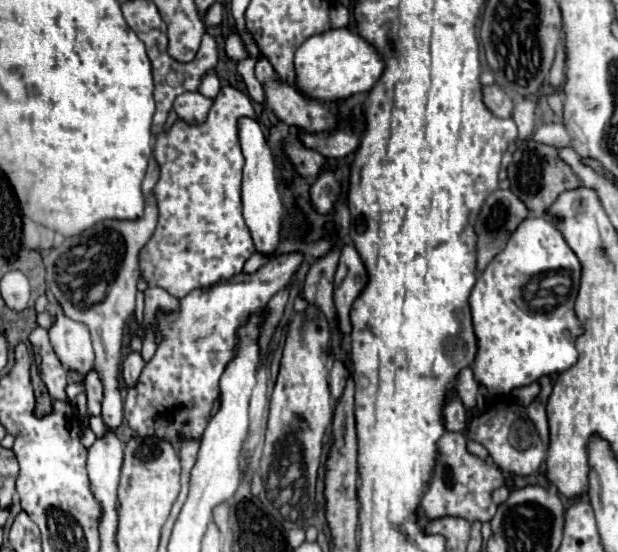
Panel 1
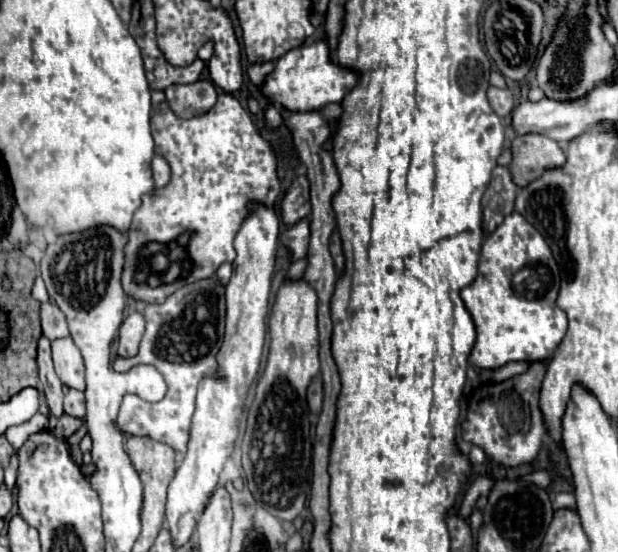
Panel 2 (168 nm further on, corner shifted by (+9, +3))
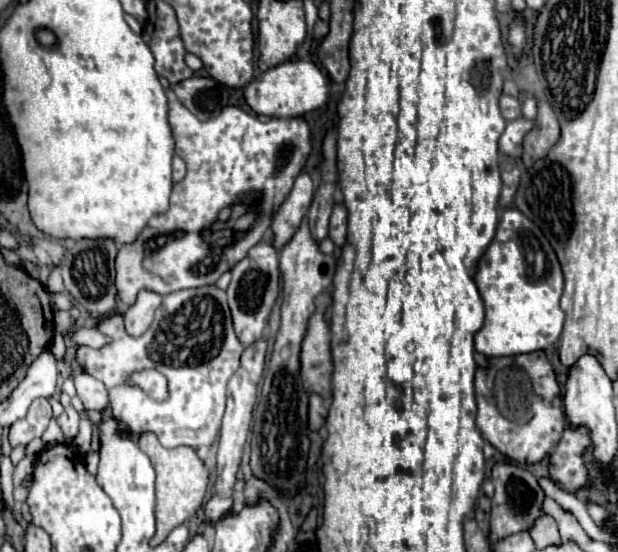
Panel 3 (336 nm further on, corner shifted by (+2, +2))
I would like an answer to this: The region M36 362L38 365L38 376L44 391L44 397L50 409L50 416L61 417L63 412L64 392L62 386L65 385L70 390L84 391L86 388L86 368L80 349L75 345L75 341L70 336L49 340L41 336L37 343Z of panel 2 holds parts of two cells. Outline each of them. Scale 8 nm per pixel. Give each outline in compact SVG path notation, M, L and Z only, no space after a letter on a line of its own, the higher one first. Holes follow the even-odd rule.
M41 336L37 343L36 362L44 397L50 409L50 416L53 415L55 418L59 418L64 414L64 392L62 391L64 383L61 382L57 373L55 373L50 340L44 336Z
M70 336L50 340L55 373L70 390L84 391L86 368L80 349Z

